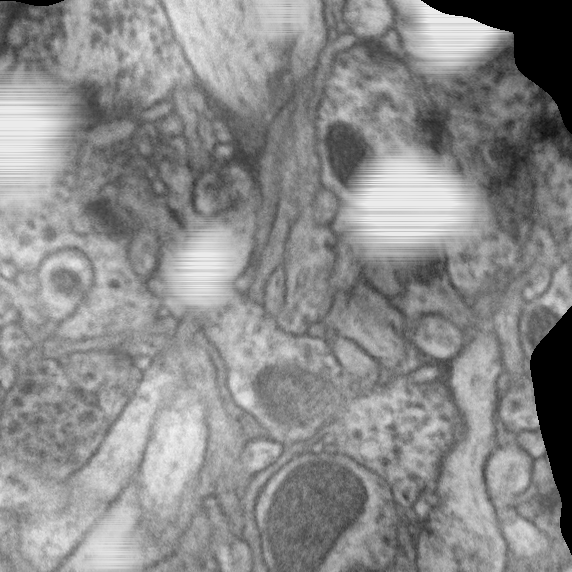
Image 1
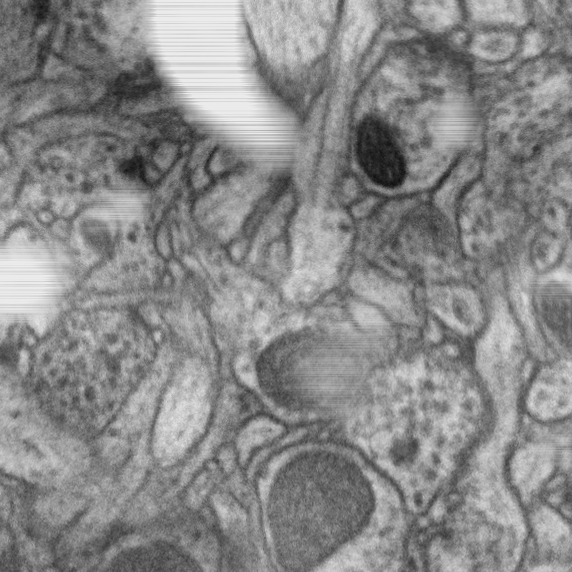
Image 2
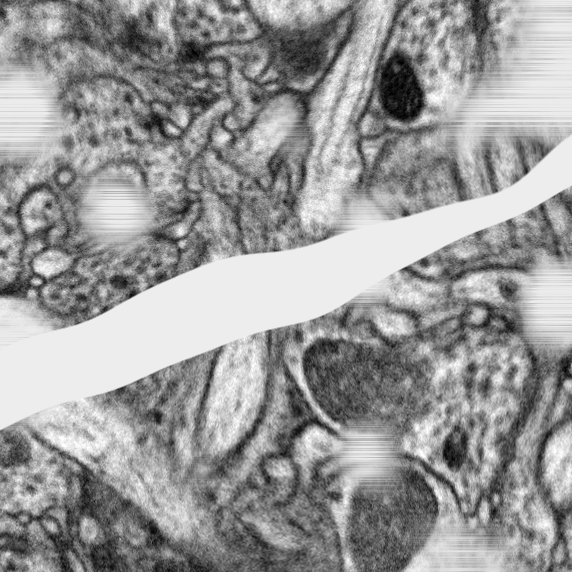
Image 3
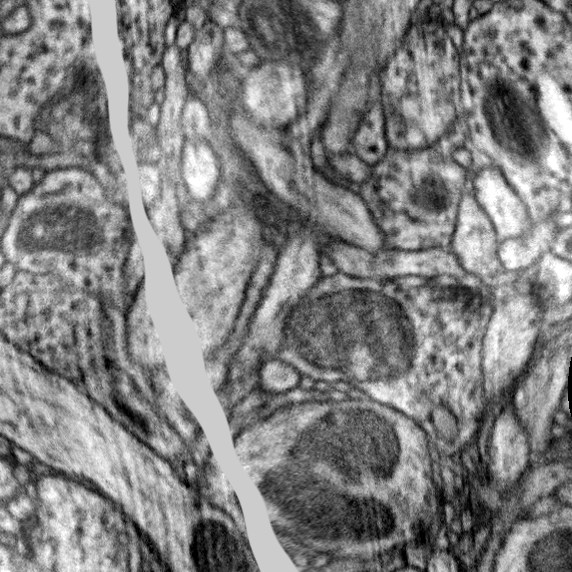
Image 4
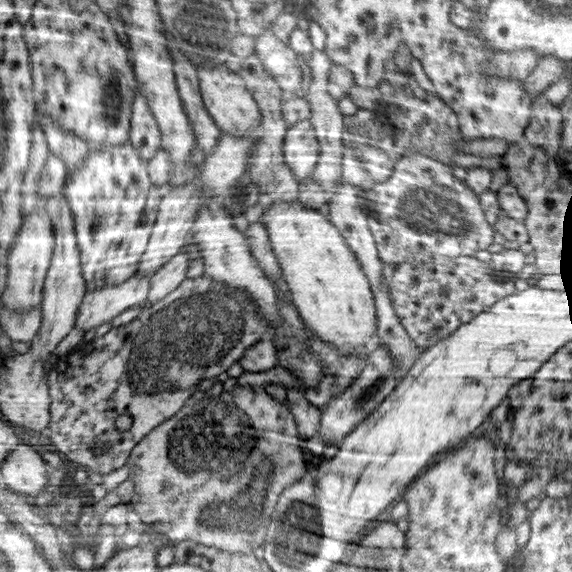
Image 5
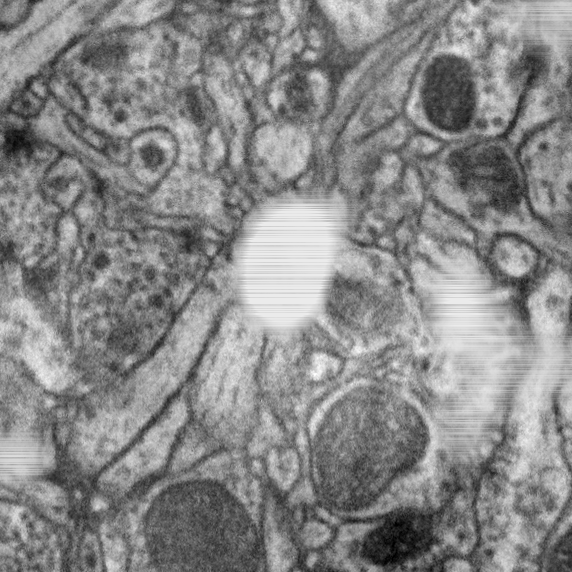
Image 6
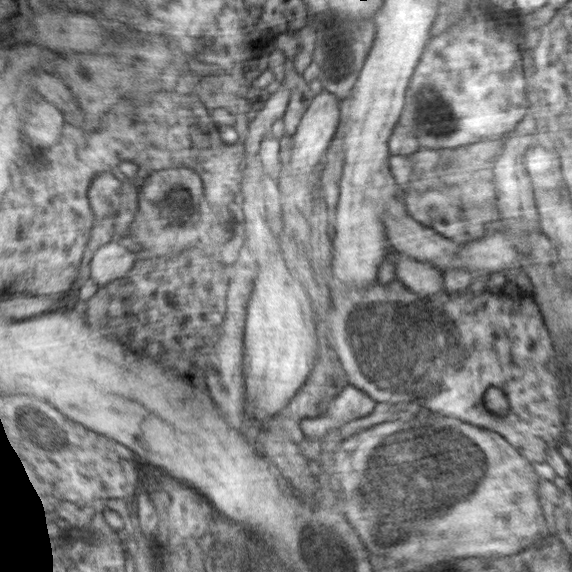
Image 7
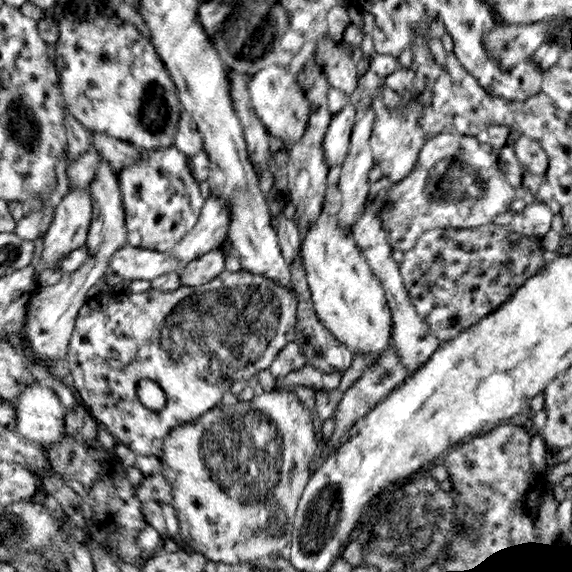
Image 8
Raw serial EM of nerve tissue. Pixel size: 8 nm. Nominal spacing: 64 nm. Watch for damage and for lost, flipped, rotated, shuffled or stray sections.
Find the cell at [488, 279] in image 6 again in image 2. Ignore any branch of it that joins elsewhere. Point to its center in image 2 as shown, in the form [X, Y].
[397, 297]

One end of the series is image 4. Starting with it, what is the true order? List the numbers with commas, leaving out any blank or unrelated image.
4, 5, 8, 7, 3, 2, 1, 6

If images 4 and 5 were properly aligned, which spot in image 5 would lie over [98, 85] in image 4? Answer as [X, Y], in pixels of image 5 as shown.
[387, 76]

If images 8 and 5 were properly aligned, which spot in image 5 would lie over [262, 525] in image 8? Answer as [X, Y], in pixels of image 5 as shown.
[232, 510]

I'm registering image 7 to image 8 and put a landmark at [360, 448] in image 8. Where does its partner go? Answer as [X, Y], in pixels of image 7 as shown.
[279, 495]

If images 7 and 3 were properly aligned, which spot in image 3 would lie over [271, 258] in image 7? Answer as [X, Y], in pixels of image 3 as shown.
[225, 224]

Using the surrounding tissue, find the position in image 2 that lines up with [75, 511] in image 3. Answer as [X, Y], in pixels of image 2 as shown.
[20, 535]

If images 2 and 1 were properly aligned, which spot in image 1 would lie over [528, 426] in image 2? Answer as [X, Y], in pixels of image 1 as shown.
[502, 437]

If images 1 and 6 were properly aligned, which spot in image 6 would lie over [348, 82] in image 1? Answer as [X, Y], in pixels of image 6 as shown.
[474, 18]

